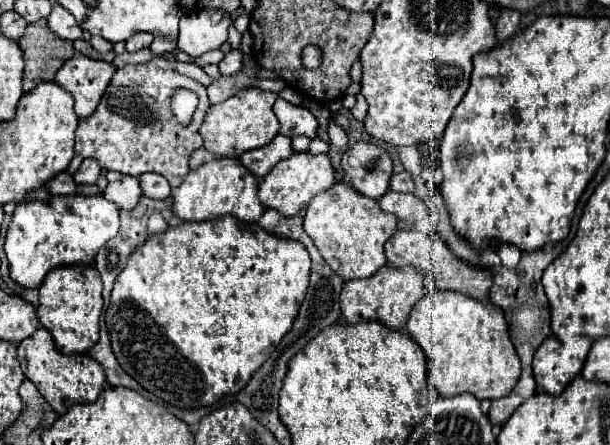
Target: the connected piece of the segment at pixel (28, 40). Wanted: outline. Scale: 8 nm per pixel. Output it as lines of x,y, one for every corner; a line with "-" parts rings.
47,20
29,24
17,44
25,54
25,94
31,92
39,82
51,82
55,72
75,54
73,42
53,36
53,32
47,28

